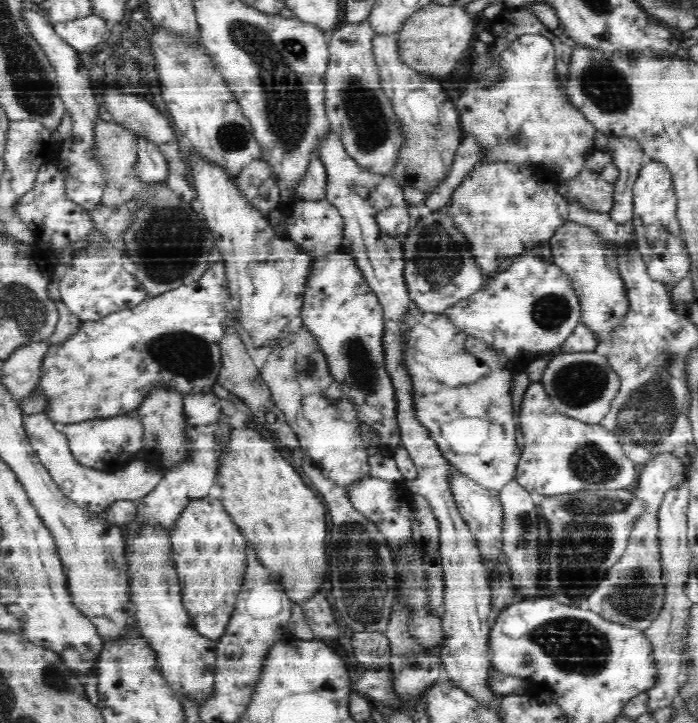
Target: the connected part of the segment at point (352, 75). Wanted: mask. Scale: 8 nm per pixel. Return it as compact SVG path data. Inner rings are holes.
M368 21L348 23L335 30L328 37L330 52L330 68L328 68L325 95L327 101L328 119L331 121L333 134L338 135L347 150L347 153L360 166L378 174L388 175L392 164L396 162L396 152L400 150L400 125L392 111L392 106L380 88L380 78L374 59L373 40L375 38Z

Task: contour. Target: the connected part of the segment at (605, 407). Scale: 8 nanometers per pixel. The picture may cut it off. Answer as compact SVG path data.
M597 351L560 353L549 360L548 368L540 380L556 410L576 420L599 424L608 414L621 382L608 358Z

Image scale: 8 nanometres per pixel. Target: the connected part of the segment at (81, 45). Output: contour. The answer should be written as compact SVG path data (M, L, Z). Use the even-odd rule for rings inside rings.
M96 13L91 17L55 24L57 34L72 44L79 54L85 52L96 56L102 50L106 30L110 29L111 25L108 21Z

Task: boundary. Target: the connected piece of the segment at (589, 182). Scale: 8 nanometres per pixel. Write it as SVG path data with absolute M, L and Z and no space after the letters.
M585 166L583 173L571 185L564 185L560 194L565 198L576 197L587 209L609 213L615 205L613 189L614 185L604 181L600 175Z

